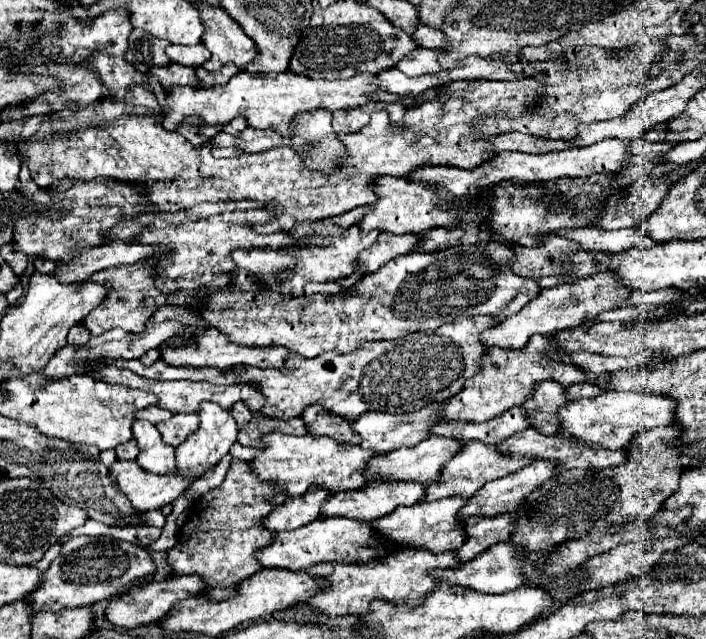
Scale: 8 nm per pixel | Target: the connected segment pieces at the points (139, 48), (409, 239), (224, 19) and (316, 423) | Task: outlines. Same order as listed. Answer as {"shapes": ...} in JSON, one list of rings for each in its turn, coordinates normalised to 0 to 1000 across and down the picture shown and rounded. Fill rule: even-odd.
{"shapes":[[[[191,44],[183,56],[183,75],[180,75],[180,97],[191,103],[191,110],[208,116],[217,103],[237,103],[242,94],[234,85],[234,75],[239,72],[237,63],[220,59],[208,53],[205,47]]],[[[540,363],[534,379],[508,397],[506,413],[503,413],[503,426],[511,426],[511,429],[534,426],[542,413],[548,413],[559,401],[585,394],[591,379],[593,379],[593,369],[582,369],[582,366],[562,369],[562,366]]],[[[276,9],[293,41],[288,69],[299,81],[299,91],[288,100],[293,113],[307,113],[322,100],[347,110],[353,97],[367,88],[364,69],[341,47],[341,41],[316,16],[305,9]]],[[[435,635],[435,642],[429,642],[429,648],[426,648],[426,654],[432,657],[438,679],[463,679],[469,685],[477,685],[480,692],[511,695],[511,685],[500,673],[500,664],[492,660],[489,654],[480,654],[477,648],[463,645],[458,635]]]]}

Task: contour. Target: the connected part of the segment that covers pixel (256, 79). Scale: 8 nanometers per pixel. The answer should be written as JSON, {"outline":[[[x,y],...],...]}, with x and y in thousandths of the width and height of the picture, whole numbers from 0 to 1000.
{"outline":[[[339,113],[333,116],[322,131],[302,135],[302,138],[273,138],[273,135],[248,135],[237,144],[239,172],[228,175],[225,191],[237,203],[248,203],[265,182],[285,182],[290,194],[322,194],[333,182],[347,182],[356,200],[384,200],[395,207],[401,216],[412,216],[412,200],[418,191],[418,182],[426,175],[449,172],[449,169],[466,169],[466,172],[497,172],[523,160],[565,160],[574,169],[593,166],[608,156],[619,156],[625,147],[630,147],[627,138],[608,138],[593,150],[565,150],[551,147],[542,138],[537,138],[531,128],[531,116],[514,113],[503,116],[492,125],[446,125],[429,116],[418,113],[401,113],[401,116],[353,116]]]}

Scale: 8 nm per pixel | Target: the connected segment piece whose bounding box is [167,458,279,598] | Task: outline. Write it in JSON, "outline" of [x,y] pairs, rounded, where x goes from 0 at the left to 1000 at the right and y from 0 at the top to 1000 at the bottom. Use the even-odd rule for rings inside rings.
{"outline":[[[330,717],[327,732],[322,736],[316,757],[290,770],[285,776],[285,782],[276,789],[273,811],[279,808],[279,817],[273,814],[273,820],[265,820],[262,833],[256,826],[254,839],[251,839],[251,851],[242,861],[237,861],[239,883],[242,883],[245,895],[248,898],[282,898],[282,901],[288,901],[290,911],[296,911],[290,930],[299,930],[299,936],[333,936],[339,930],[339,920],[336,920],[339,911],[375,892],[364,879],[361,864],[378,858],[390,845],[390,836],[373,823],[373,811],[390,798],[390,792],[384,789],[384,779],[392,773],[392,764],[395,764],[392,757],[375,754],[361,739],[356,739],[353,723]]]}

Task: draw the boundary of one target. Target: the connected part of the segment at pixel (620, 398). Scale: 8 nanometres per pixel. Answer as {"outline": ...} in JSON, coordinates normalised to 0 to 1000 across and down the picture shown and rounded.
{"outline":[[[863,610],[846,623],[812,626],[797,642],[792,642],[792,654],[797,654],[795,679],[817,682],[840,698],[854,698],[863,704],[885,701],[902,679],[928,670],[928,667],[950,667],[956,660],[956,626],[945,617],[911,617],[911,613],[874,613]]]}

